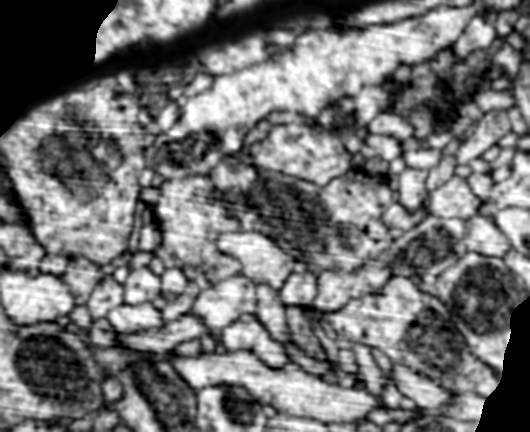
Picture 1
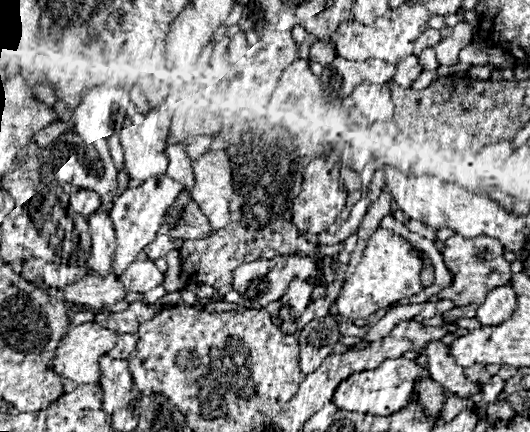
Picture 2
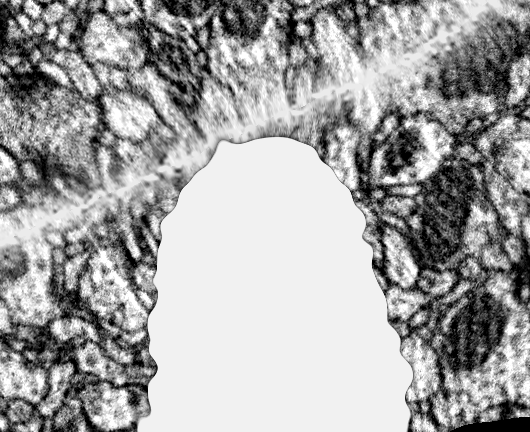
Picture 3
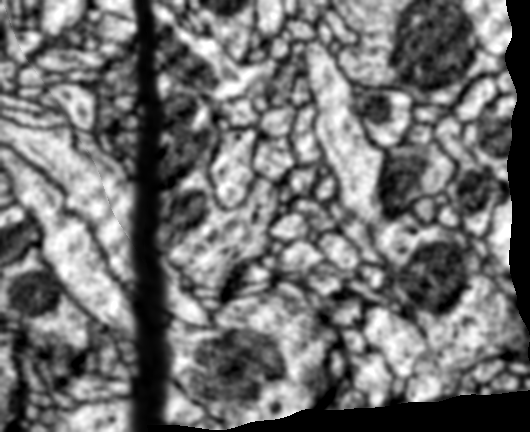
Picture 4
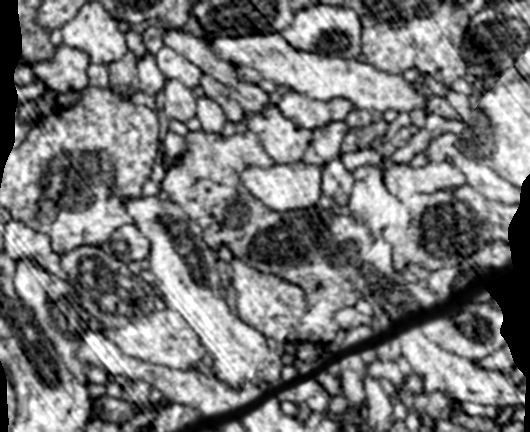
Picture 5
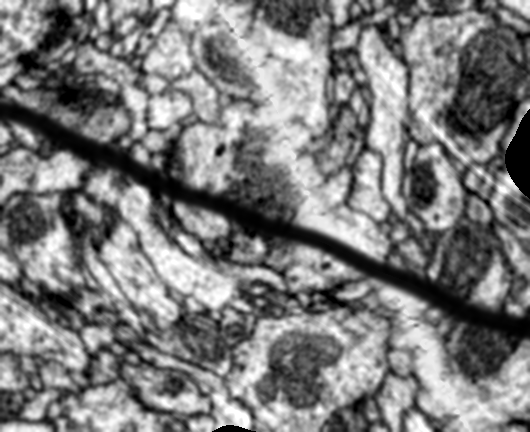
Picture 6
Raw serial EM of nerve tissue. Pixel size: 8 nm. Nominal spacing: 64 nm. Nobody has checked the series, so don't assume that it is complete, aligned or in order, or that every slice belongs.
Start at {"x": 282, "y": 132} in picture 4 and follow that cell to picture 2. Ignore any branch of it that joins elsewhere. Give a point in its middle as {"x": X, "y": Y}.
{"x": 178, "y": 166}

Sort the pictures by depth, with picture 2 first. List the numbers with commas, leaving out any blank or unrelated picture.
2, 3, 6, 1, 5, 4

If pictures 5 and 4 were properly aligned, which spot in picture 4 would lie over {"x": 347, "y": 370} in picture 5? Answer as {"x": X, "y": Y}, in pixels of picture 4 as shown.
{"x": 90, "y": 66}

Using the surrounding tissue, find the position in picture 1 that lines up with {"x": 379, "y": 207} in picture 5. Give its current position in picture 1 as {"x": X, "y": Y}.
{"x": 353, "y": 287}

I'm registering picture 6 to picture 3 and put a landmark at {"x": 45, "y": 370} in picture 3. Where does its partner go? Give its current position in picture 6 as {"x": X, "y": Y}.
{"x": 75, "y": 334}

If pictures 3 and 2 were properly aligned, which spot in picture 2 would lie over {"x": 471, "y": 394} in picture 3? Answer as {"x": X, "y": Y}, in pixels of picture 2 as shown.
{"x": 15, "y": 377}

